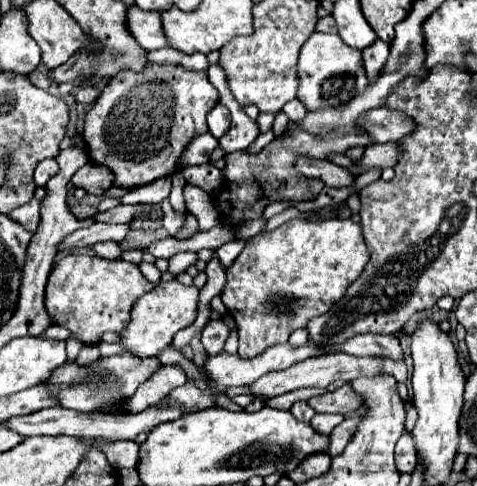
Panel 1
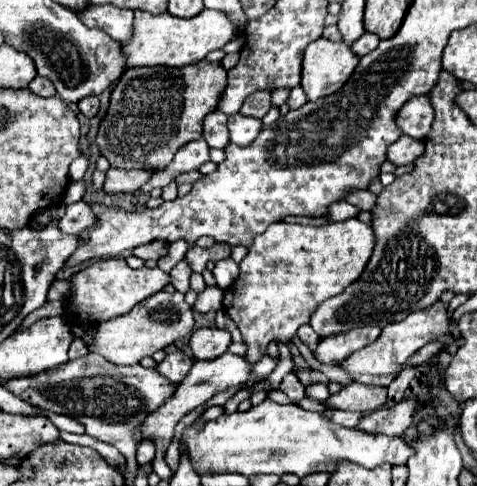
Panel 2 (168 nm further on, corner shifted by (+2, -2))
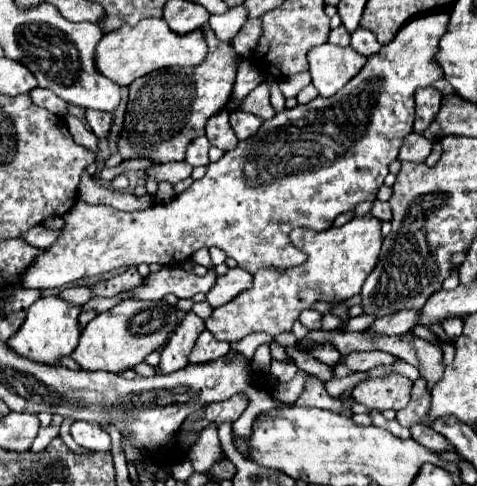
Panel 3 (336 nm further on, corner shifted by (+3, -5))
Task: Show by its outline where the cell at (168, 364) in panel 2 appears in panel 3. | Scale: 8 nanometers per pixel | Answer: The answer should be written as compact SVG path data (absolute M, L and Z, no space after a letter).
M193 311L185 315L185 319L177 325L173 331L169 343L161 351L161 363L159 371L161 373L173 373L177 369L183 369L189 361L189 353L193 349L193 343L197 341L197 335L205 329L205 321L197 317Z

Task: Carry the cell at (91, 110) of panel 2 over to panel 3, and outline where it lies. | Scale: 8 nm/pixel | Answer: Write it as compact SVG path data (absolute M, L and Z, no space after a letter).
M87 109L87 121L89 121L89 125L91 125L91 129L93 129L93 133L97 137L109 137L111 123L113 123L113 115L111 113Z

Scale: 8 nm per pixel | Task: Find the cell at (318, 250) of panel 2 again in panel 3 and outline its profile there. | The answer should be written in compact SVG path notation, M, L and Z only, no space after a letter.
M363 215L363 217L353 217L349 223L345 223L343 227L331 227L325 229L321 233L309 231L309 229L295 229L291 231L291 243L305 251L309 255L307 263L293 267L289 271L275 271L275 269L261 269L259 273L253 275L253 287L243 291L241 295L237 295L233 301L229 301L227 305L213 309L213 313L205 323L207 329L217 335L217 339L221 341L239 341L249 333L269 333L269 335L279 335L283 331L291 331L293 323L297 321L299 313L303 309L309 309L315 301L327 301L327 303L339 303L345 301L353 295L357 295L361 291L361 283L365 283L365 279L369 277L369 271L373 271L373 267L377 265L379 253L381 253L381 221L373 215Z

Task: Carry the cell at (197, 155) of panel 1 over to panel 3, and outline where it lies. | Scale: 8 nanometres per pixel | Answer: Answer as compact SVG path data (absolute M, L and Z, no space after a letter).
M197 137L193 139L193 143L189 143L187 147L187 163L193 165L193 167L199 167L199 165L209 165L209 157L207 157L207 151L209 151L209 141L207 137Z

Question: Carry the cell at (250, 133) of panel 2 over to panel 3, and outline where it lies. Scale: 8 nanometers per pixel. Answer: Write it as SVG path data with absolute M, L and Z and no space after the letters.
M235 111L235 113L231 113L229 119L231 119L231 127L233 127L237 139L241 139L241 141L255 135L263 123L261 117L253 115L253 113L245 113L245 111Z

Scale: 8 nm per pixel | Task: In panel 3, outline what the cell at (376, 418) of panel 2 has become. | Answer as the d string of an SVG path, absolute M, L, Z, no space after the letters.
M417 379L409 405L403 411L397 411L397 421L403 427L413 427L423 421L429 407L431 407L431 391L429 391L425 379Z

